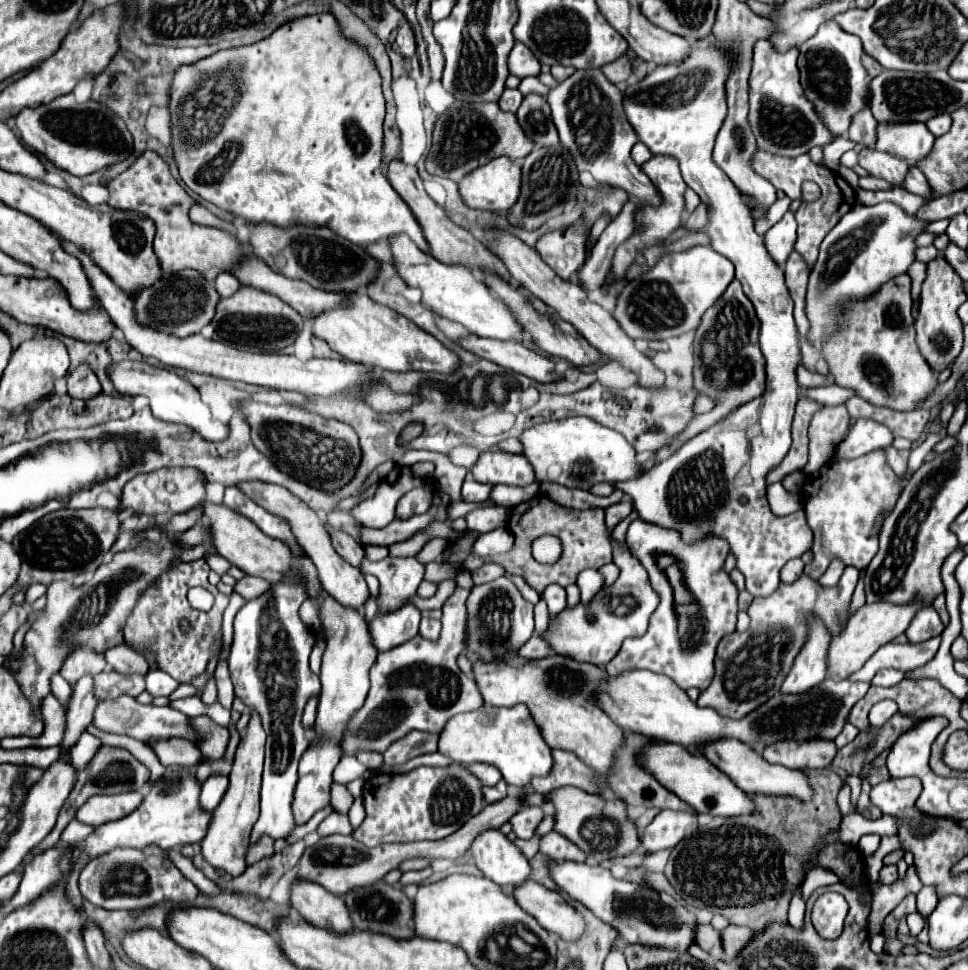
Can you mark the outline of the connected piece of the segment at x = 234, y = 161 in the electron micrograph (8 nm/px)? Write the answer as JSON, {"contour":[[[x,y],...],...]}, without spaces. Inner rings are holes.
{"contour":[[[315,13],[315,15],[297,17],[297,19],[277,27],[269,37],[265,37],[261,41],[241,45],[235,49],[223,49],[223,51],[217,51],[209,57],[195,61],[191,65],[177,67],[173,73],[173,83],[171,83],[171,91],[169,91],[169,111],[171,111],[171,131],[173,131],[173,155],[175,155],[179,175],[183,179],[183,183],[191,191],[195,191],[199,197],[203,197],[205,201],[209,201],[225,211],[231,211],[235,215],[241,215],[243,219],[247,219],[251,223],[265,221],[265,223],[273,223],[277,227],[291,227],[291,225],[301,225],[301,223],[309,225],[309,227],[331,227],[331,231],[339,233],[341,237],[349,239],[351,243],[373,243],[377,239],[387,239],[387,237],[397,235],[397,233],[407,233],[409,239],[419,249],[429,251],[417,219],[409,211],[407,203],[391,187],[387,177],[381,173],[381,143],[383,143],[383,127],[381,125],[383,125],[383,117],[385,117],[385,99],[381,93],[381,75],[375,67],[373,57],[367,53],[367,49],[363,45],[359,45],[357,41],[347,39],[343,35],[333,13]],[[223,61],[243,61],[243,73],[239,73],[239,85],[243,85],[239,89],[241,93],[237,91],[233,67],[225,67],[221,71],[221,75],[217,75],[217,79],[215,79],[215,69],[219,69],[219,65],[223,65]],[[265,88],[271,88],[271,97],[265,95],[267,93]]]}

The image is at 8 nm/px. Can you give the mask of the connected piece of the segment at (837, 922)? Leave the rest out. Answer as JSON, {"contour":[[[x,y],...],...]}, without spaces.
{"contour":[[[821,893],[813,905],[813,913],[811,913],[811,921],[815,931],[823,937],[823,939],[835,939],[843,933],[843,923],[845,923],[845,915],[849,911],[849,905],[845,901],[845,897],[841,893]]]}

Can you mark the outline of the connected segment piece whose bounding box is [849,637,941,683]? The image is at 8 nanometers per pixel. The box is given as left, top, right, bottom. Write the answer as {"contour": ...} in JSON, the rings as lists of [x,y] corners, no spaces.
{"contour":[[[935,637],[935,639],[925,641],[925,643],[915,644],[890,642],[880,647],[863,665],[863,669],[859,669],[857,673],[853,673],[849,677],[849,681],[867,681],[867,683],[871,683],[871,679],[875,677],[875,673],[879,669],[899,669],[899,671],[917,669],[917,667],[929,663],[935,657],[939,641],[941,641],[941,637]]]}

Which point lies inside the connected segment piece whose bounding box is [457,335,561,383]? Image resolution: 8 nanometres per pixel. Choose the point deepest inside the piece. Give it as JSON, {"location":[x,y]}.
{"location":[515,356]}

